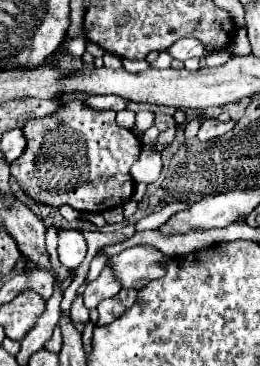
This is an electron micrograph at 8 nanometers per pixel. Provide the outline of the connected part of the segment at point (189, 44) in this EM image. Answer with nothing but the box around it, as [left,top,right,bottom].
[168,37,208,61]

